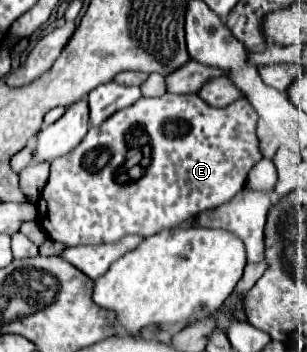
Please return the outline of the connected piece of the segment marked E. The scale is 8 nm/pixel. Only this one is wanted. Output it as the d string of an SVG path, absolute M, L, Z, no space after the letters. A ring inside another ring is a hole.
M166 93L156 99L142 97L134 105L116 111L100 127L90 127L88 135L70 157L52 161L48 183L38 201L40 223L52 241L66 247L118 243L126 235L150 237L164 229L176 229L198 213L230 201L244 189L248 171L262 159L256 123L258 115L248 99L218 109L210 107L198 95ZM132 141L138 145L144 143L144 157L142 147L134 153L130 147Z

